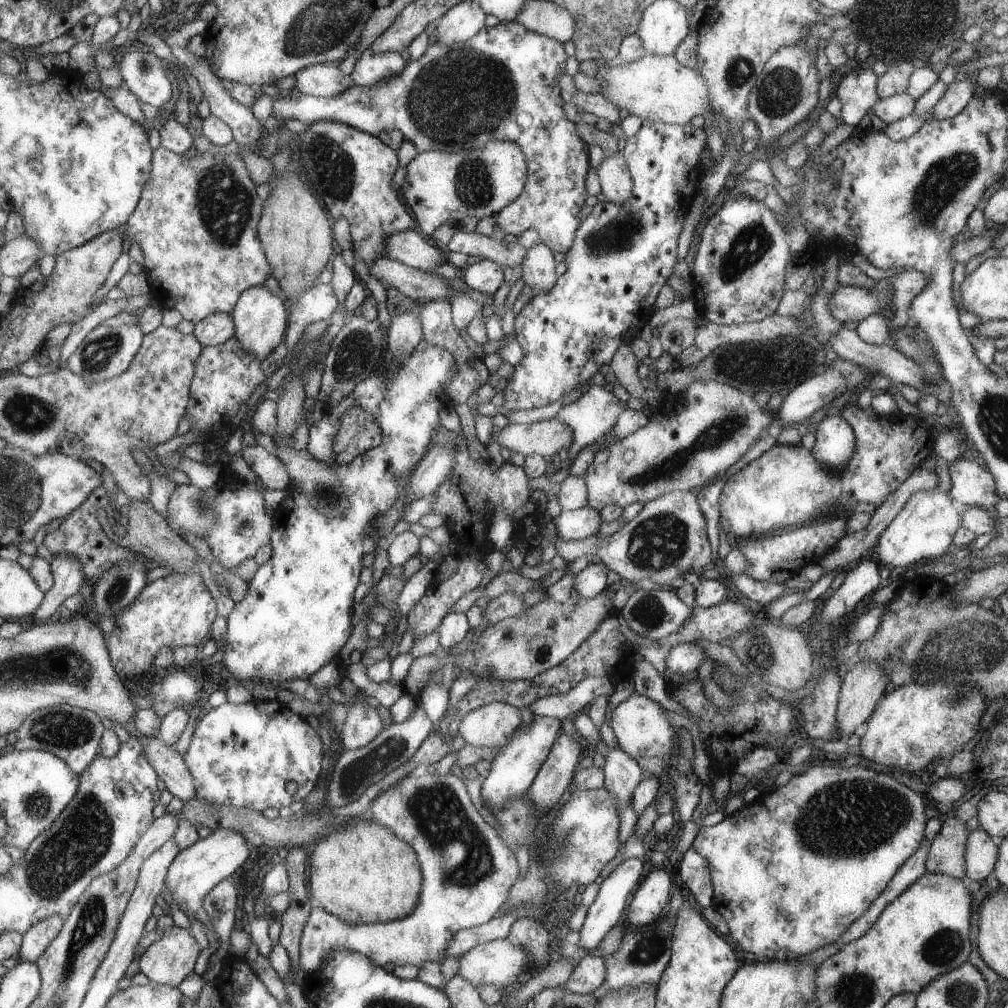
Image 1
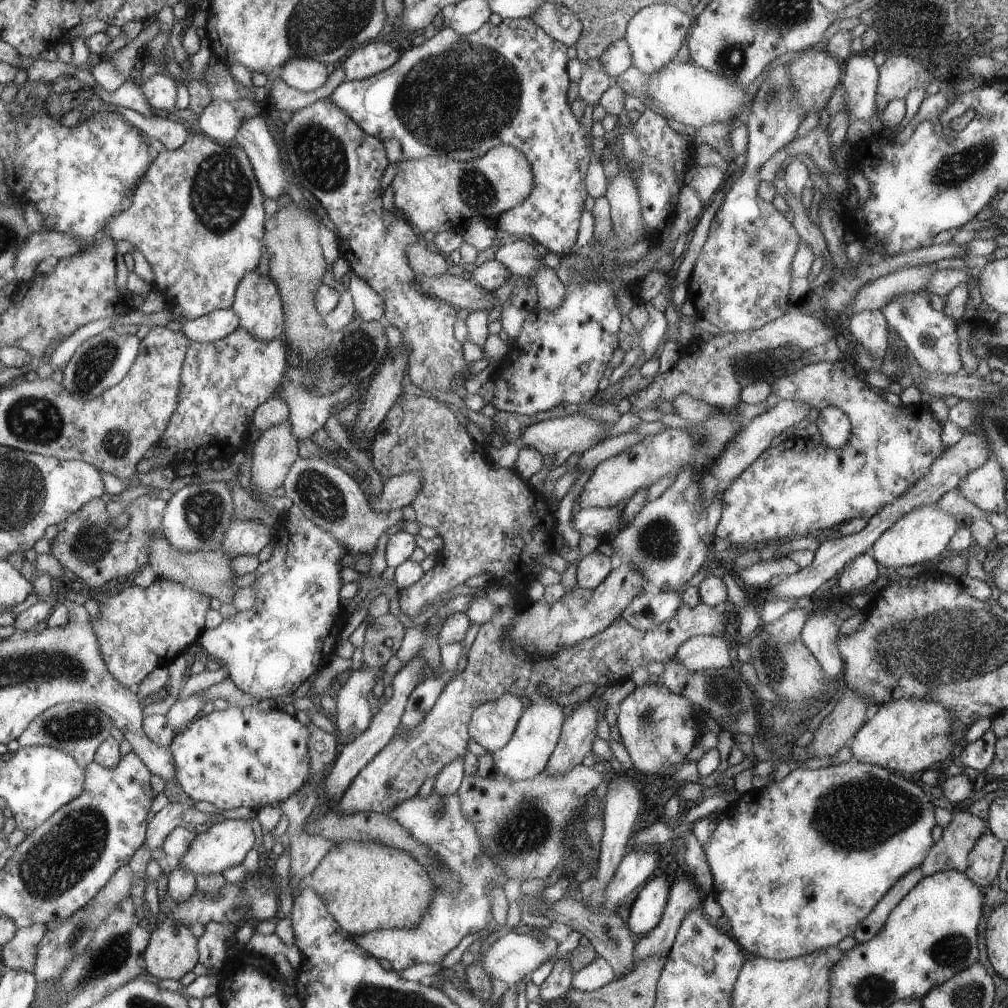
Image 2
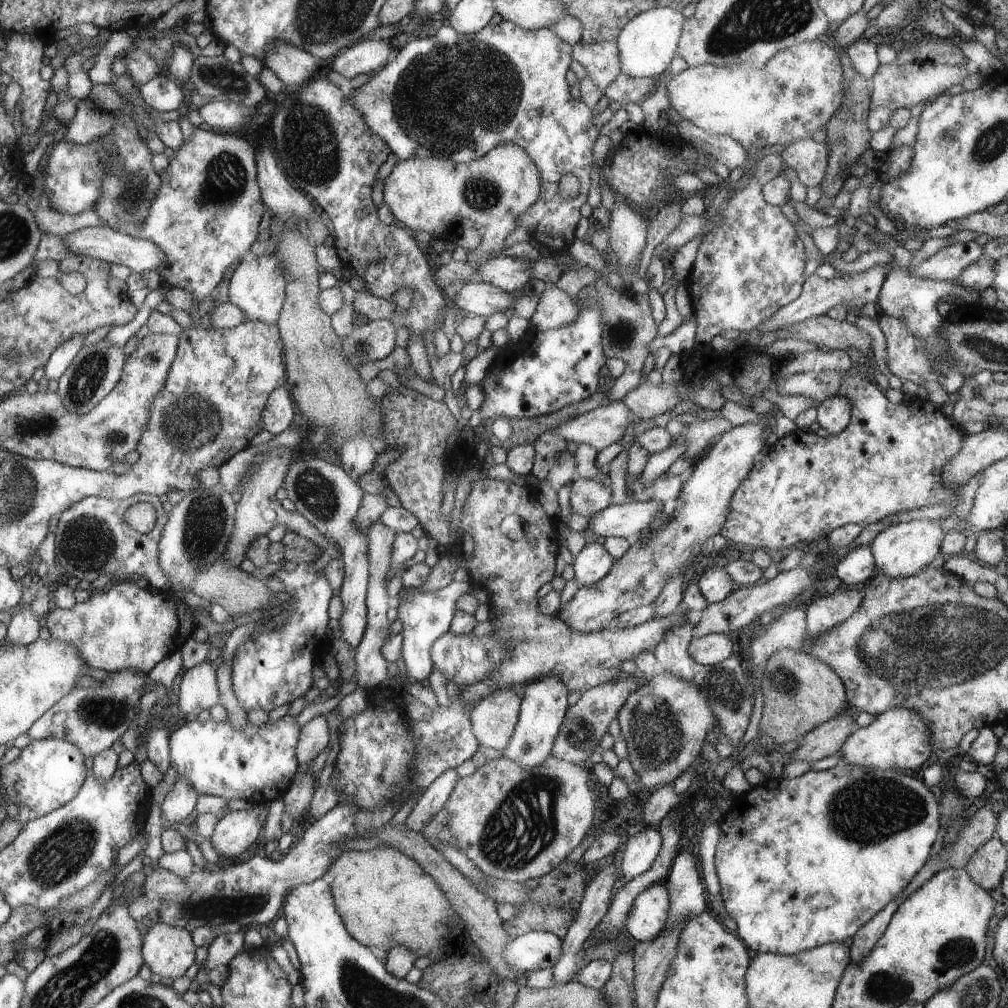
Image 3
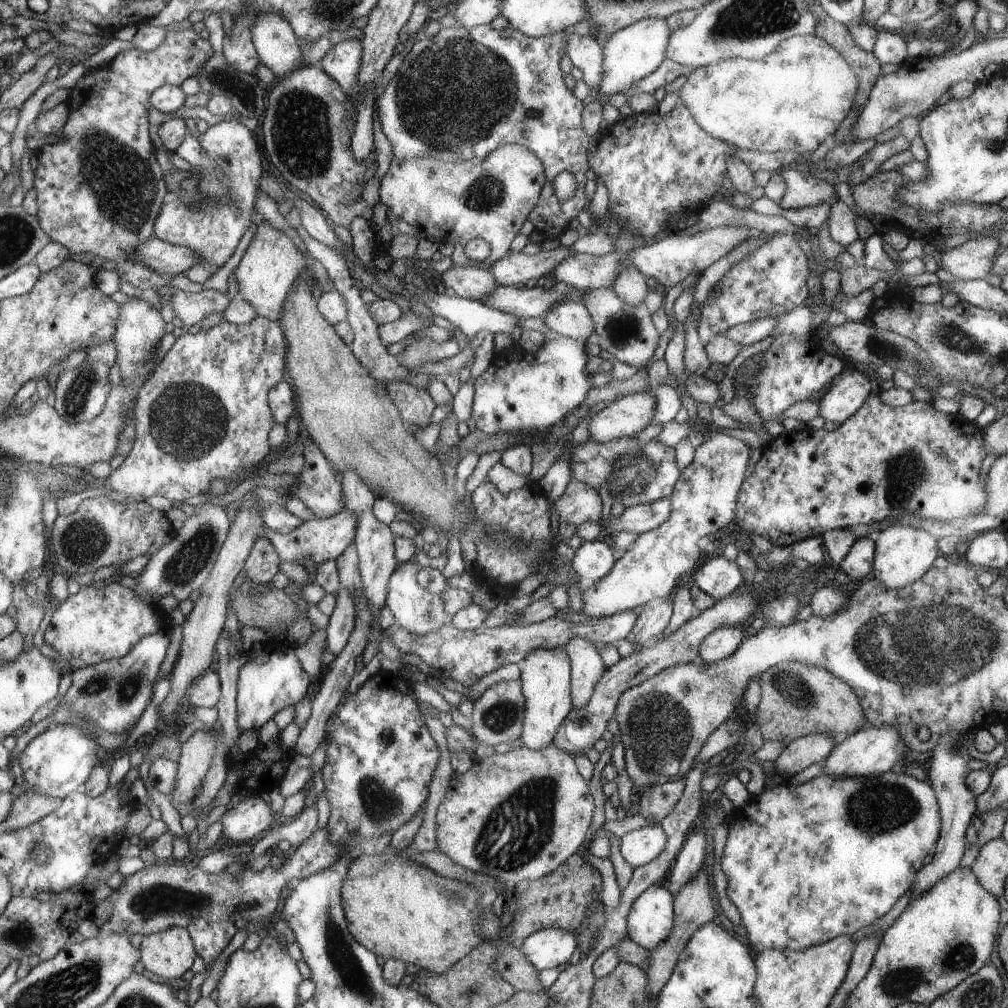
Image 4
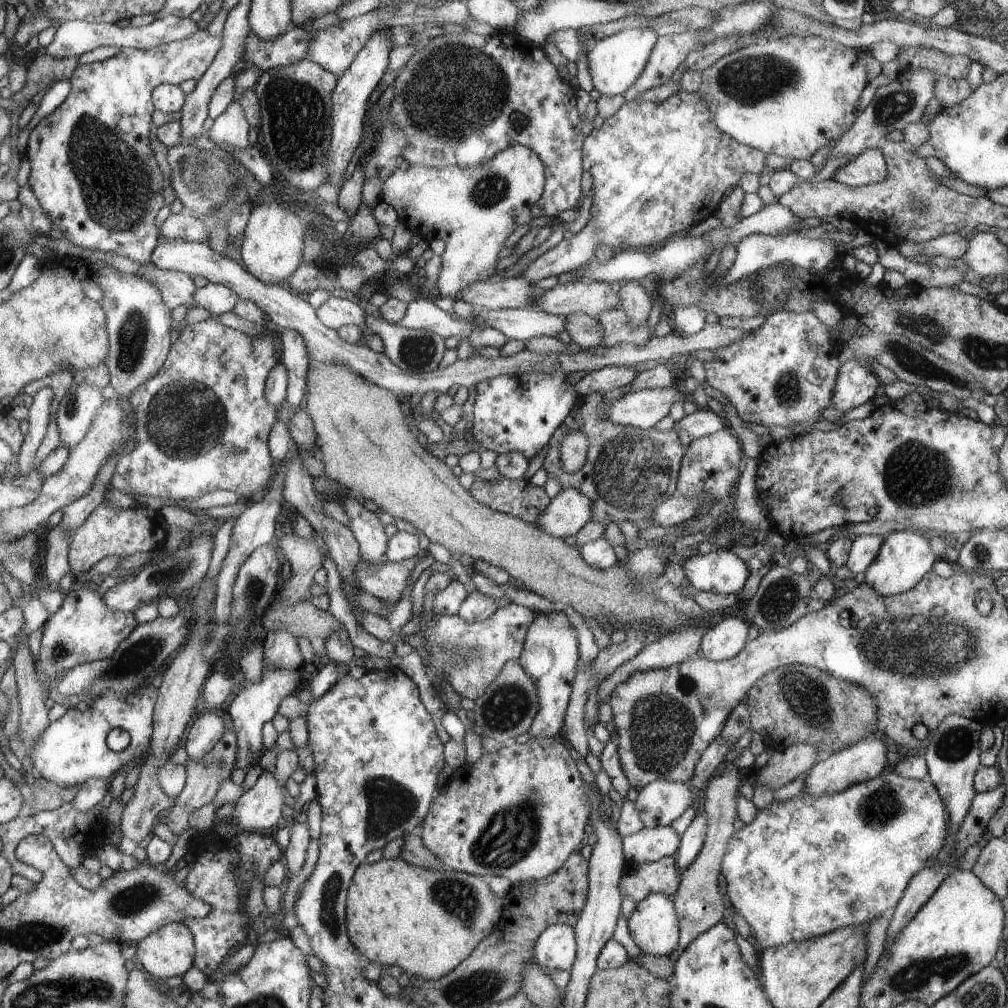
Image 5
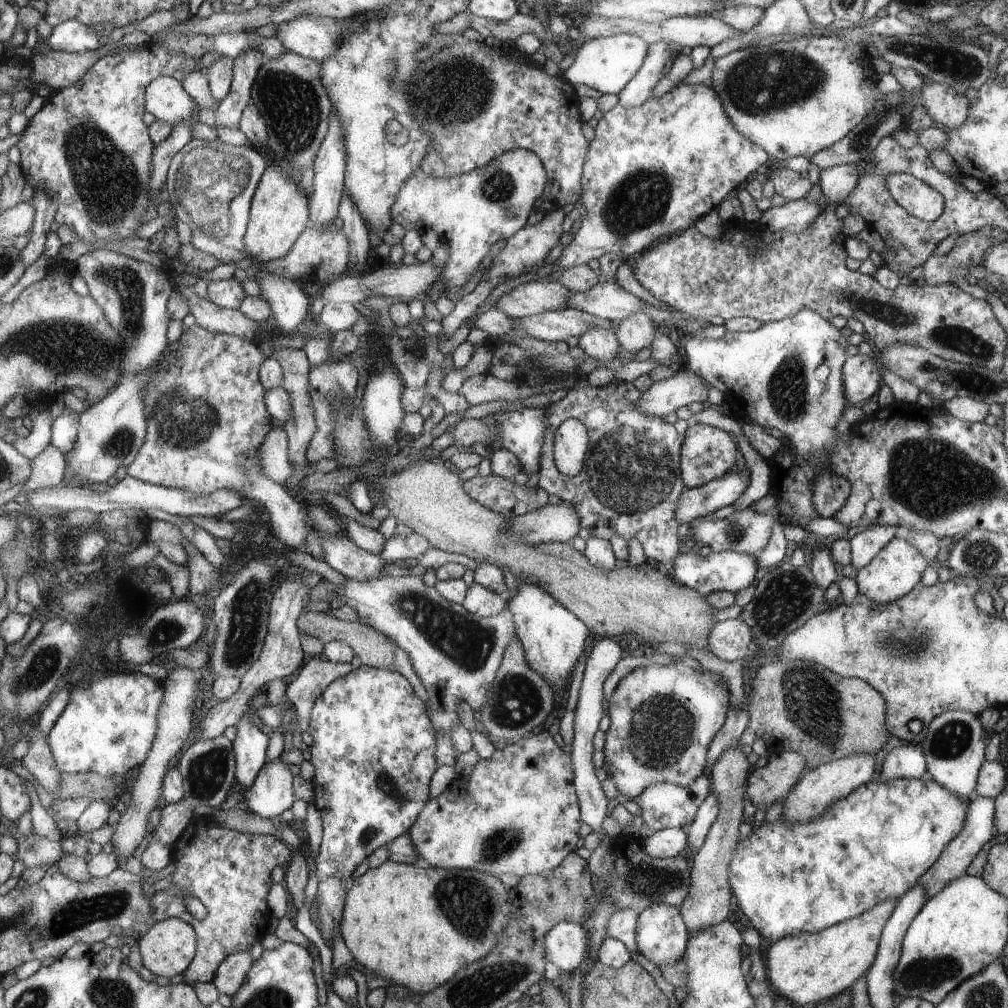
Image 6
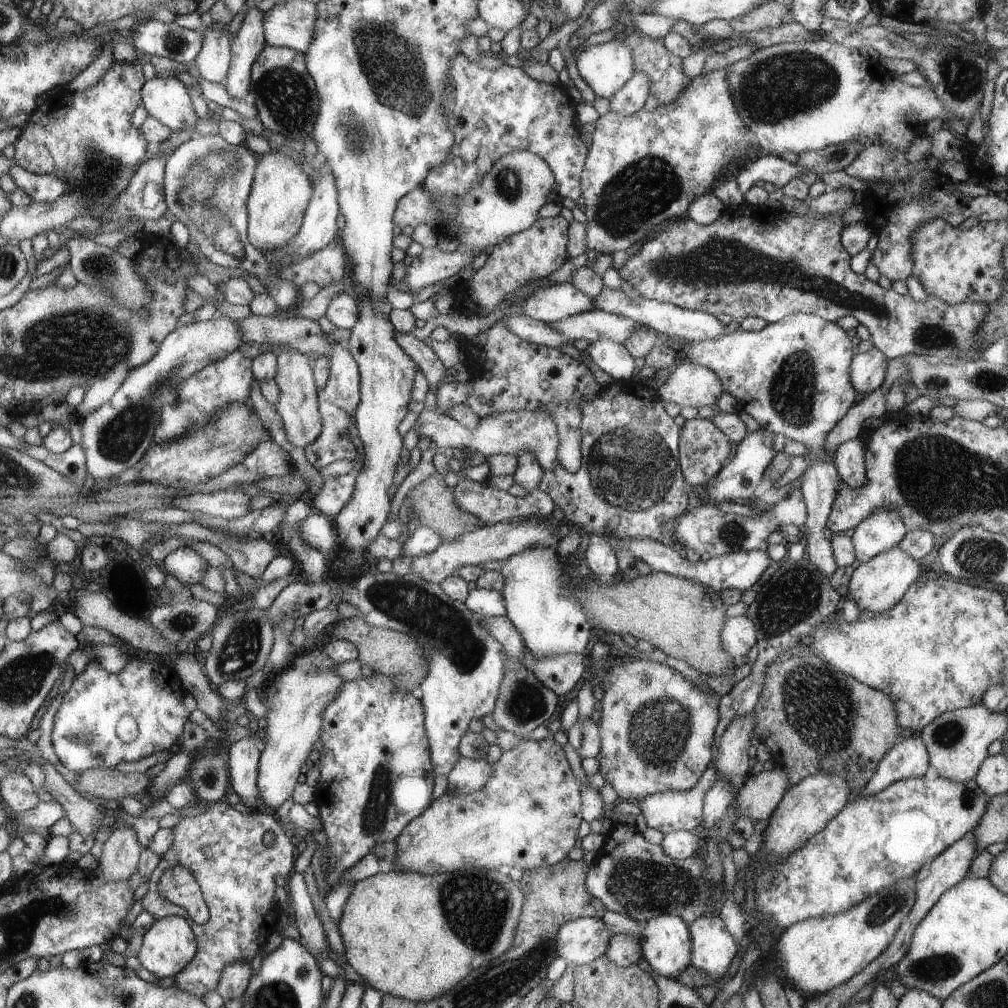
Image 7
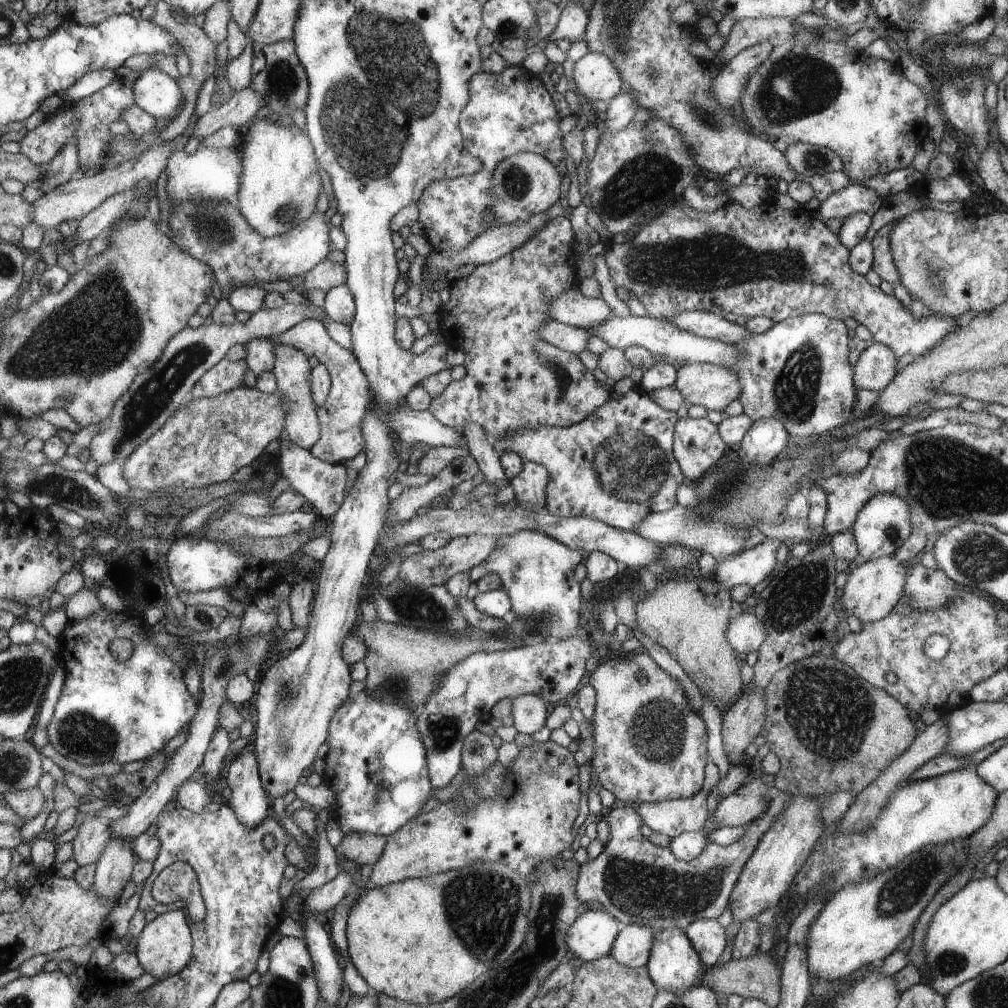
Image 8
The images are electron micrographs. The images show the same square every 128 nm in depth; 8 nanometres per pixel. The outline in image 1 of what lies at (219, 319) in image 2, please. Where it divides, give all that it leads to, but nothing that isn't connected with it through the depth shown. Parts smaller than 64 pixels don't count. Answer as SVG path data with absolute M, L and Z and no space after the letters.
M210 314L206 319L195 324L193 336L201 346L218 346L234 337L234 324L228 314Z

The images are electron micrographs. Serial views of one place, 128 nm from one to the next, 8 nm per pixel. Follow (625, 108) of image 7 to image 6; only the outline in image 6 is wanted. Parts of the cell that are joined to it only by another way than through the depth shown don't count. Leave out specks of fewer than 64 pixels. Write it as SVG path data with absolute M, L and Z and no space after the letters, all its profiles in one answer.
M651 43L645 63L642 64L634 78L630 79L620 92L617 92L618 105L632 108L644 104L653 96L652 90L666 74L667 64L673 64L675 58L670 52L669 44Z

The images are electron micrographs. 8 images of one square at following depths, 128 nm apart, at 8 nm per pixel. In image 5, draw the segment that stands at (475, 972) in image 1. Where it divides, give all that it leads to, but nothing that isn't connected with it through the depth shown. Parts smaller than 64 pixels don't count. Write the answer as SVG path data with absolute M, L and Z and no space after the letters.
M558 923L542 932L535 944L533 960L542 969L546 966L570 972L576 957L577 942L574 926Z

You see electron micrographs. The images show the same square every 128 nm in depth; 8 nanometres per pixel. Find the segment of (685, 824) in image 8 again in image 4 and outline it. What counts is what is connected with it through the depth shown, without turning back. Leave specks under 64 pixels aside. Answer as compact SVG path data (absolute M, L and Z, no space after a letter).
M684 779L648 788L640 798L640 816L660 824L676 806L685 787Z

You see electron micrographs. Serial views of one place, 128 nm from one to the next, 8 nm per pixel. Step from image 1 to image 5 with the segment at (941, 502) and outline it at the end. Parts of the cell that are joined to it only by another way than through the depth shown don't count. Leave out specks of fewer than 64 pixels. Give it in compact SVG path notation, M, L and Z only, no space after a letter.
M911 530L892 531L882 543L877 558L859 579L882 596L901 595L916 587L925 578L924 574L932 568L934 562L936 562L935 552L931 549L931 542L924 538L924 534L918 536L918 534L912 534Z

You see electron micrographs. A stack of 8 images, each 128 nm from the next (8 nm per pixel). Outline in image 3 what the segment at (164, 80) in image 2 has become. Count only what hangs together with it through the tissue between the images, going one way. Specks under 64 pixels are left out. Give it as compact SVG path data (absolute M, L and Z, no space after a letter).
M170 75L156 76L150 82L139 87L142 103L158 112L171 112L177 110L184 103L184 90L182 86Z

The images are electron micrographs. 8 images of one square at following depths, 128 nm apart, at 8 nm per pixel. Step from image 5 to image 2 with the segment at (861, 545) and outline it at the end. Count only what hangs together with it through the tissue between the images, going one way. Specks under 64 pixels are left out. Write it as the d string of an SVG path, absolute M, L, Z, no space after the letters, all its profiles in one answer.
M871 552L859 554L850 559L844 566L835 581L842 587L842 597L845 598L852 590L864 590L868 584L876 582L880 577L877 560Z

